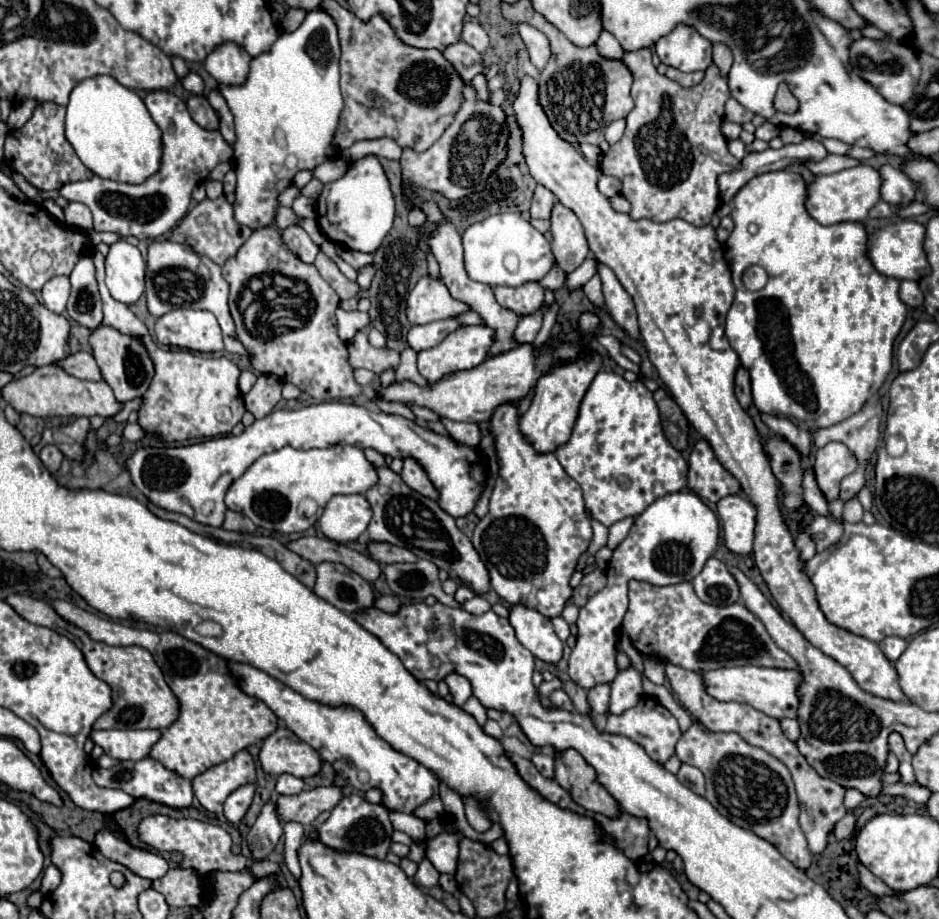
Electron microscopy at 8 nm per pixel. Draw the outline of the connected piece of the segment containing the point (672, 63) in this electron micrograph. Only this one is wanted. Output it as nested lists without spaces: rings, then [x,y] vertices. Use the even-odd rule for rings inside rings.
[[[676,25],[670,35],[656,41],[654,51],[664,65],[684,73],[704,71],[712,63],[712,43],[690,25]]]

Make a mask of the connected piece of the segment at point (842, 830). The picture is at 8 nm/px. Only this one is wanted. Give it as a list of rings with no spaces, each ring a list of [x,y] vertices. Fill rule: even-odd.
[[[848,811],[844,819],[840,819],[834,827],[834,833],[836,833],[836,839],[842,841],[842,839],[848,839],[852,833],[854,833],[854,827],[856,827],[856,819],[854,815]]]

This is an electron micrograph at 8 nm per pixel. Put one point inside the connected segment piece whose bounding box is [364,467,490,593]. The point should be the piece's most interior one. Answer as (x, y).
(402, 517)

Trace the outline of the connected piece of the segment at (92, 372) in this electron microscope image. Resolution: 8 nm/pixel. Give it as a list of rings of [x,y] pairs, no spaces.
[[[86,351],[68,355],[68,357],[60,359],[60,361],[56,361],[56,365],[60,369],[64,369],[68,375],[78,377],[78,379],[88,379],[88,381],[100,381],[102,379],[100,369],[96,365],[96,359]]]

